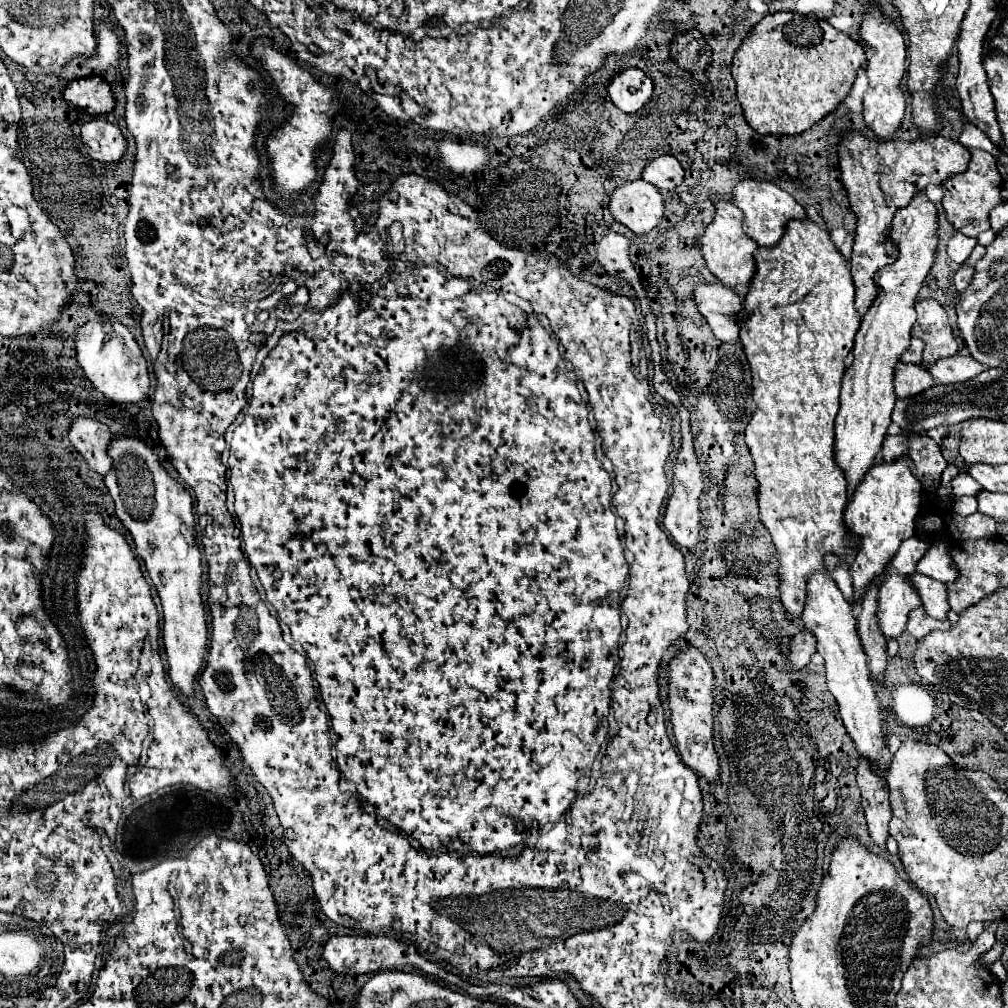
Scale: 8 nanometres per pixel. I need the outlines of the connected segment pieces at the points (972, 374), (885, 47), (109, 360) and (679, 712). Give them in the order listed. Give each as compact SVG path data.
M955 355L949 359L941 359L935 365L927 365L929 373L937 379L937 383L965 383L969 379L975 379L985 371L981 363L977 363L969 355Z
M873 3L867 5L865 21L861 25L861 37L875 49L873 57L867 63L867 77L869 77L869 89L865 91L863 99L863 119L865 125L879 137L893 137L897 129L901 127L901 121L905 117L905 97L899 89L903 73L905 73L905 43L899 33L899 29L887 21L881 11L875 9Z
M91 319L89 323L85 323L85 327L77 329L75 341L77 361L99 393L103 393L107 399L115 403L139 403L147 399L151 389L147 361L125 325L109 319Z
M689 647L687 651L671 659L667 667L667 677L669 677L671 723L673 723L681 759L687 767L691 767L699 775L715 783L719 779L721 767L719 767L719 753L713 747L713 721L715 721L713 717L713 703L715 703L713 669L695 647Z

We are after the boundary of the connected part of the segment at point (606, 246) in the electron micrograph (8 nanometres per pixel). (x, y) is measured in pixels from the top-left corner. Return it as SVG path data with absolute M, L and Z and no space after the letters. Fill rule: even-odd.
M607 233L597 247L597 259L599 263L611 273L623 273L623 277L629 279L629 283L639 289L643 287L643 279L635 269L635 263L631 261L629 255L629 239L619 235L619 233Z

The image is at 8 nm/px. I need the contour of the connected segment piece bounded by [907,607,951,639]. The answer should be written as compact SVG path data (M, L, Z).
M915 609L911 615L909 615L909 621L907 621L907 631L915 637L915 639L923 639L927 637L931 631L949 631L951 629L951 623L949 621L939 621L939 619L933 619L927 615L925 609Z

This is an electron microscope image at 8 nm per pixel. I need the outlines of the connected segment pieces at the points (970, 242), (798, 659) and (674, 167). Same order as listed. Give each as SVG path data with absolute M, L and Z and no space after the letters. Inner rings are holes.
M955 233L953 239L951 239L949 245L947 245L947 253L949 253L949 257L951 257L955 263L963 265L965 259L967 259L967 257L971 255L971 251L975 249L975 245L977 245L977 239L967 237L967 235L963 235L963 233Z
M799 631L791 641L789 667L803 669L811 661L811 655L815 651L817 651L817 639L811 635L811 631Z
M661 155L645 167L643 179L661 191L675 191L685 179L685 169L673 155Z

